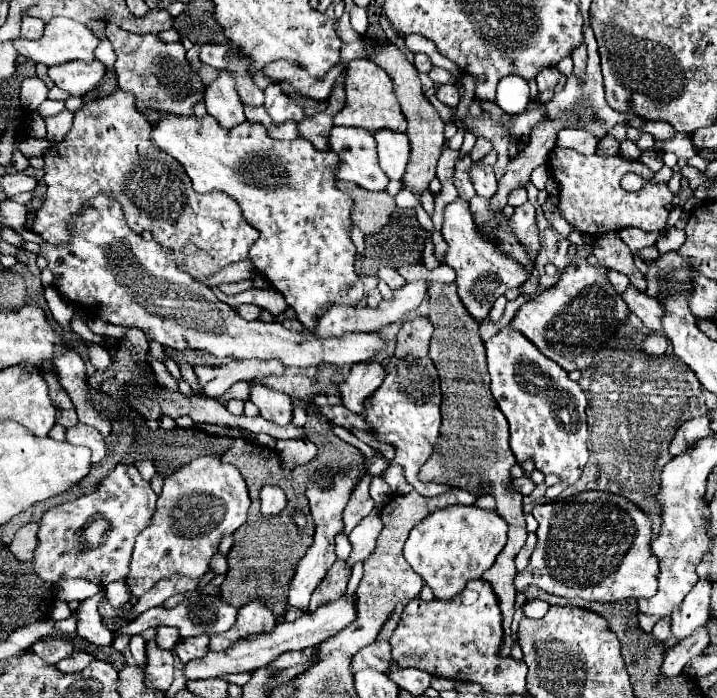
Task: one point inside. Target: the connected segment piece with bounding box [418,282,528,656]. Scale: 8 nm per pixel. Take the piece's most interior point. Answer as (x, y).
(473, 449)

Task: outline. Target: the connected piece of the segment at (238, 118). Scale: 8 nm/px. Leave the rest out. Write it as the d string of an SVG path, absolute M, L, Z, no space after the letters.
M220 70L218 78L204 90L206 110L220 126L232 128L244 122L244 104L236 92L236 78L230 70Z

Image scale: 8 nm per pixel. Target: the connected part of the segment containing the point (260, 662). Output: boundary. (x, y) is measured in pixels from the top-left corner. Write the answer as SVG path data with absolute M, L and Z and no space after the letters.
M344 594L342 598L334 602L326 602L318 606L318 610L308 612L306 616L302 614L294 622L278 622L270 634L250 634L250 638L242 638L240 642L230 646L226 652L208 652L204 658L196 662L188 662L184 668L184 674L188 680L194 680L194 678L216 678L226 672L252 672L256 668L266 666L268 662L272 662L276 656L284 652L318 646L320 642L332 638L334 634L342 632L346 626L356 622L356 616L358 616L356 594L354 596Z

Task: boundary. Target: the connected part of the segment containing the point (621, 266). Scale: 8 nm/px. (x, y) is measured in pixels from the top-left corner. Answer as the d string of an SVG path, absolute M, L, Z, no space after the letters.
M606 234L598 240L598 244L592 246L592 254L598 258L598 264L618 270L630 278L632 284L638 286L638 290L646 292L646 278L640 274L640 270L634 266L634 258L630 248L620 240L618 234Z

